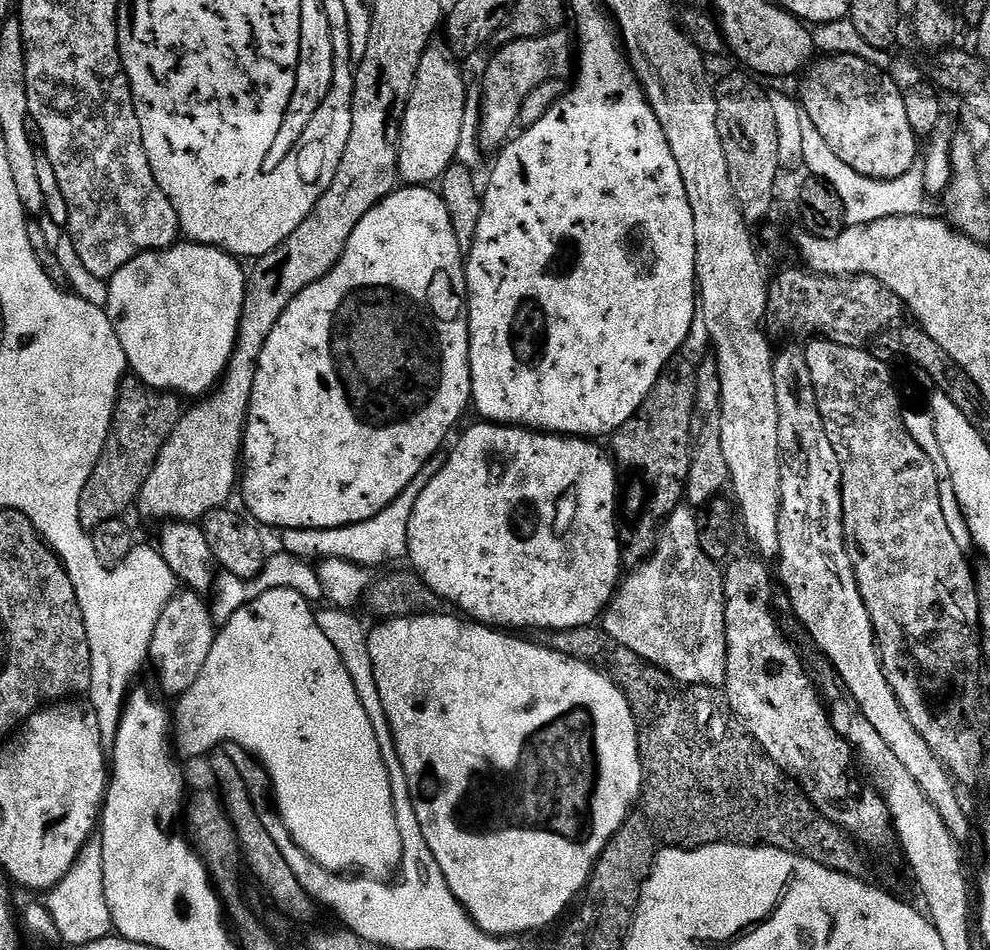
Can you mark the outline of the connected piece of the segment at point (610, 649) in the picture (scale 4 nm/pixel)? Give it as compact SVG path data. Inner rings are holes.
M603 627L571 628L561 632L540 630L535 633L534 640L541 648L549 648L563 656L586 662L592 668L600 669L608 679L613 680L620 688L633 710L639 707L638 701L647 702L652 706L660 700L660 680L665 679L664 672L645 663L629 648L622 646L614 638L610 638L610 634L606 634Z

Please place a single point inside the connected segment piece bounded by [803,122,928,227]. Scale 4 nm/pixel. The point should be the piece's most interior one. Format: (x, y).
(865, 200)

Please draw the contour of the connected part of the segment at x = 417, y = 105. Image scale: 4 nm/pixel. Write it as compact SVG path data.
M429 47L420 60L412 100L400 128L398 176L408 186L432 186L440 182L460 152L464 119L468 116L468 88L460 68L448 57L449 49Z

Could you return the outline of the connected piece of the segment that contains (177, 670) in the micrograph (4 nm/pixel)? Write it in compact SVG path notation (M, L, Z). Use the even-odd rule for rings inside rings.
M191 590L177 591L166 610L162 610L162 618L158 618L150 649L150 664L156 667L160 688L166 695L178 698L198 682L198 674L202 674L202 666L206 666L206 658L210 658L217 631L205 597Z

